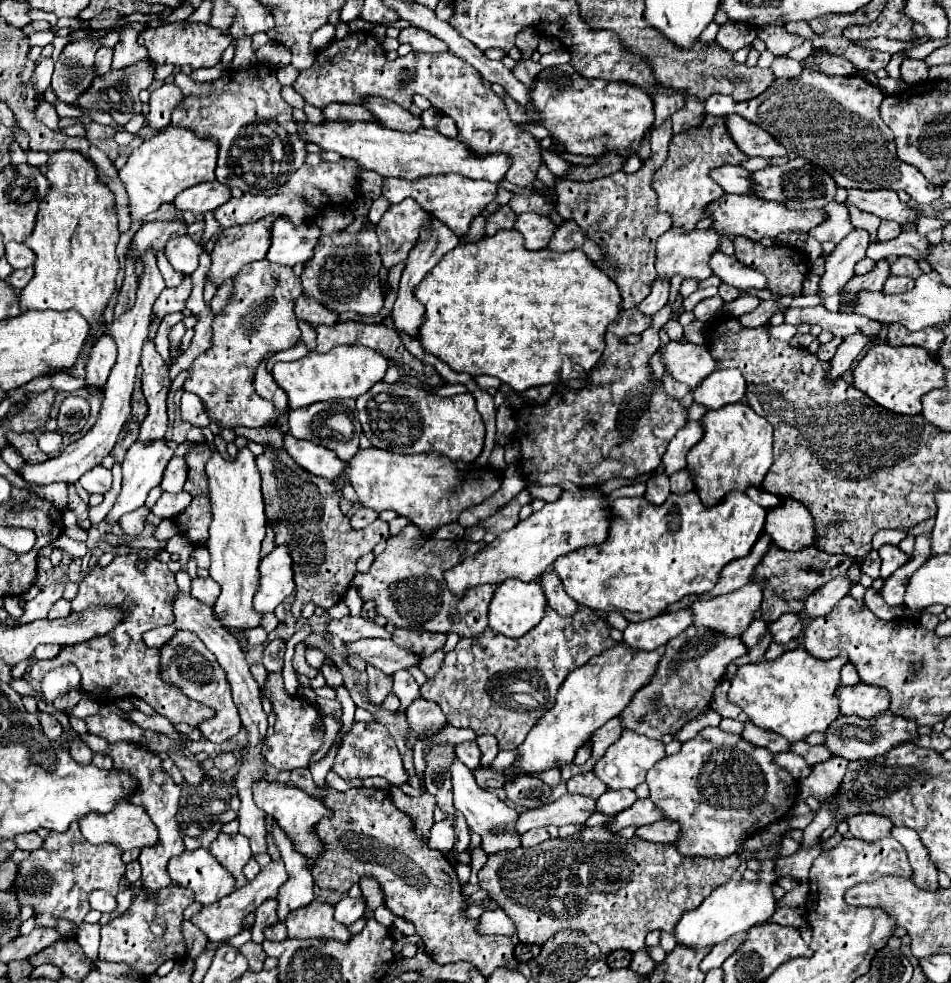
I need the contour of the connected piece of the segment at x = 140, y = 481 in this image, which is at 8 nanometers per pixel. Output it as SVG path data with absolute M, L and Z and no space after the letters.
M159 440L159 442L135 442L129 446L123 462L121 462L121 468L123 468L123 488L121 488L121 494L117 496L117 502L113 504L113 508L109 510L105 522L107 524L117 524L119 518L139 506L145 504L145 498L149 494L149 490L153 488L153 484L159 484L161 482L161 476L163 476L163 470L167 466L167 462L171 460L173 456L173 450L167 446L167 440Z

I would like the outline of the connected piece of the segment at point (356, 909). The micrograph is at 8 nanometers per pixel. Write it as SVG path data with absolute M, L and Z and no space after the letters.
M341 898L335 904L335 920L343 926L351 926L365 914L365 900L363 898Z

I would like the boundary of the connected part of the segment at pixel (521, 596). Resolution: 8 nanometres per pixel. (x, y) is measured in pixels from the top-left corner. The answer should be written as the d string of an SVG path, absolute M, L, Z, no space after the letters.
M507 580L501 582L495 590L495 596L489 604L489 626L505 636L519 638L525 632L529 632L533 626L537 626L545 614L547 608L547 598L541 588L541 584L533 582L521 582L521 580Z

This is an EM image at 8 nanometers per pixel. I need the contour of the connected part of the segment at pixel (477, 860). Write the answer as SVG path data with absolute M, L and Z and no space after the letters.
M480 845L471 852L471 858L472 858L472 863L471 863L472 872L468 882L471 884L477 884L478 883L478 876L477 876L478 869L481 869L484 866L488 856L483 852Z

